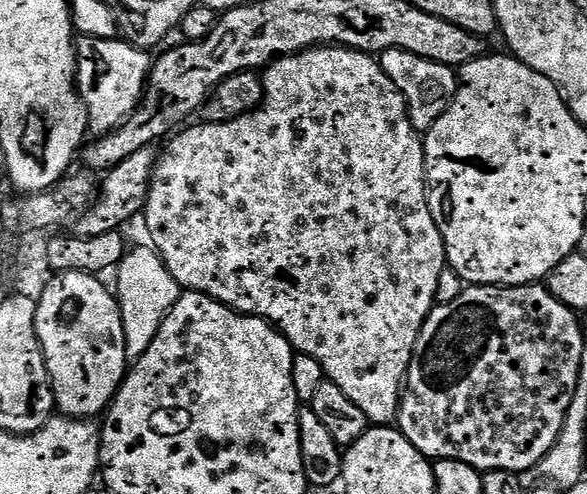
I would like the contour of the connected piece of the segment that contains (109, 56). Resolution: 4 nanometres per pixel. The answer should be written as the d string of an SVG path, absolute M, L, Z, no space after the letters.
M78 37L77 89L85 103L87 130L90 135L104 136L119 126L125 125L129 117L142 105L147 94L151 58L146 51L132 41L121 42L117 38Z

